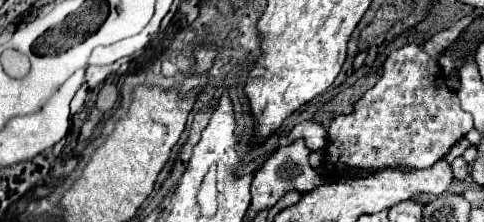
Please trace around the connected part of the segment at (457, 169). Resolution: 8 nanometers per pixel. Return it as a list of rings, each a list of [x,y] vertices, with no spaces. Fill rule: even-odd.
[[[458,157],[454,163],[452,163],[452,173],[454,173],[454,179],[458,181],[466,181],[468,179],[468,165],[462,157]]]

